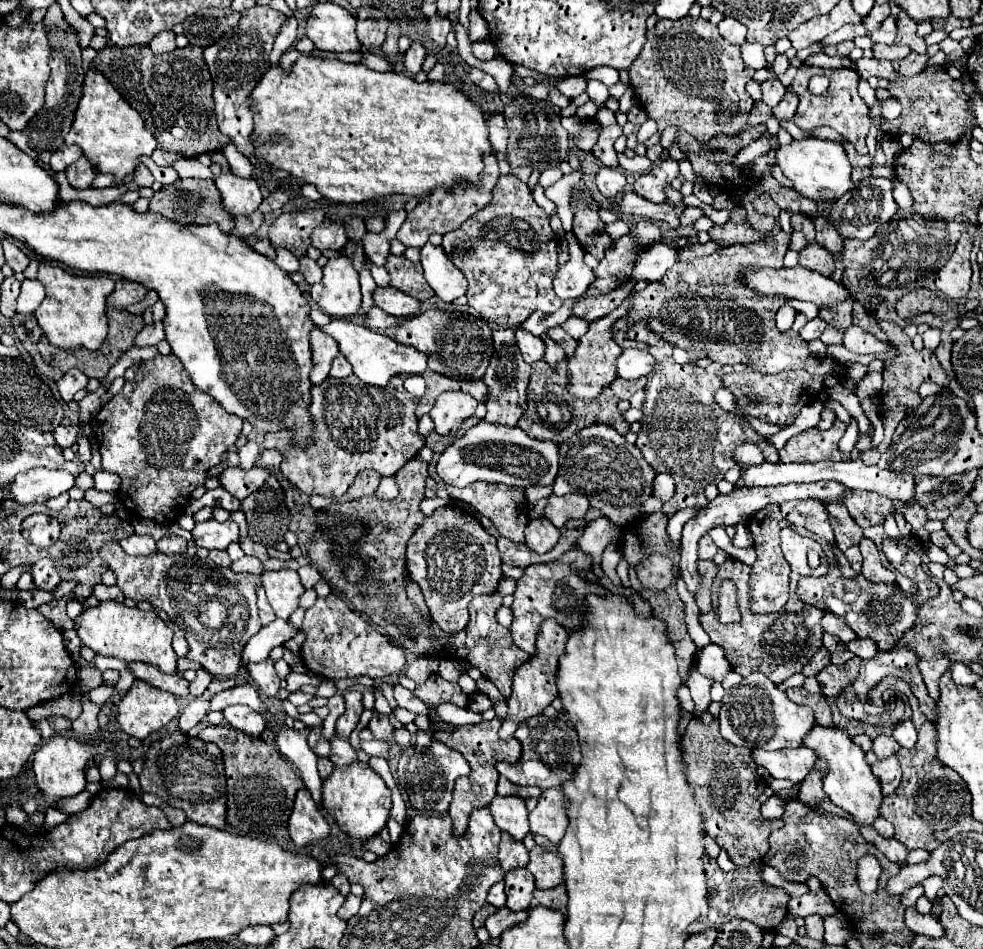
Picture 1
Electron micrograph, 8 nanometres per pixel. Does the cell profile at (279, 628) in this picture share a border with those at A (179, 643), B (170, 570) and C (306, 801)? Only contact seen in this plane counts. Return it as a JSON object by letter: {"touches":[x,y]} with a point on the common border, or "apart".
{"A":"apart","B":{"touches":[246,644]},"C":"apart"}

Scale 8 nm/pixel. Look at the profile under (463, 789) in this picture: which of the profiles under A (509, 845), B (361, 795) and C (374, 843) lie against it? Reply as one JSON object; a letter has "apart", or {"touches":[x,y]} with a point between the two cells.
{"A":"apart","B":"apart","C":"apart"}

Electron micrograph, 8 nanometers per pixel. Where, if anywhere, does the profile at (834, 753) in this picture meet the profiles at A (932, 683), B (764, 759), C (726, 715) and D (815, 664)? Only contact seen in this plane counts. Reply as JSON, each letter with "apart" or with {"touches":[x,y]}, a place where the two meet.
{"A":"apart","B":{"touches":[813,750]},"C":{"touches":[807,734]},"D":"apart"}

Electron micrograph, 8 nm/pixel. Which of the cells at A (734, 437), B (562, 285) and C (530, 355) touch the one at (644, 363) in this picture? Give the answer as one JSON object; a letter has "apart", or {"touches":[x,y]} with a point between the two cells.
{"A":{"touches":[654,361]},"B":"apart","C":"apart"}

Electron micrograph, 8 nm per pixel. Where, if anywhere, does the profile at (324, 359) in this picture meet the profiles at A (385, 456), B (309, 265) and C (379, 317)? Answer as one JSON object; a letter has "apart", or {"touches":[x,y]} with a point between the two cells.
{"A":{"touches":[320,383]},"B":"apart","C":"apart"}

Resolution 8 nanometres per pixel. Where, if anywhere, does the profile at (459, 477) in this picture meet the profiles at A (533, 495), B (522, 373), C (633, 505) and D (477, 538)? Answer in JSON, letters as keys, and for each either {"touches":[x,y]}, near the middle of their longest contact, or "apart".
{"A":{"touches":[537,485]},"B":{"touches":[499,423]},"C":{"touches":[559,464]},"D":"apart"}

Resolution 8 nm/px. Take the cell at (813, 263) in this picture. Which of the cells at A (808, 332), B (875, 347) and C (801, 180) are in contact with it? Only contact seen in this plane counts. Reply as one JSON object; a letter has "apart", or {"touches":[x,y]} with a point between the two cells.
{"A":"apart","B":"apart","C":"apart"}

